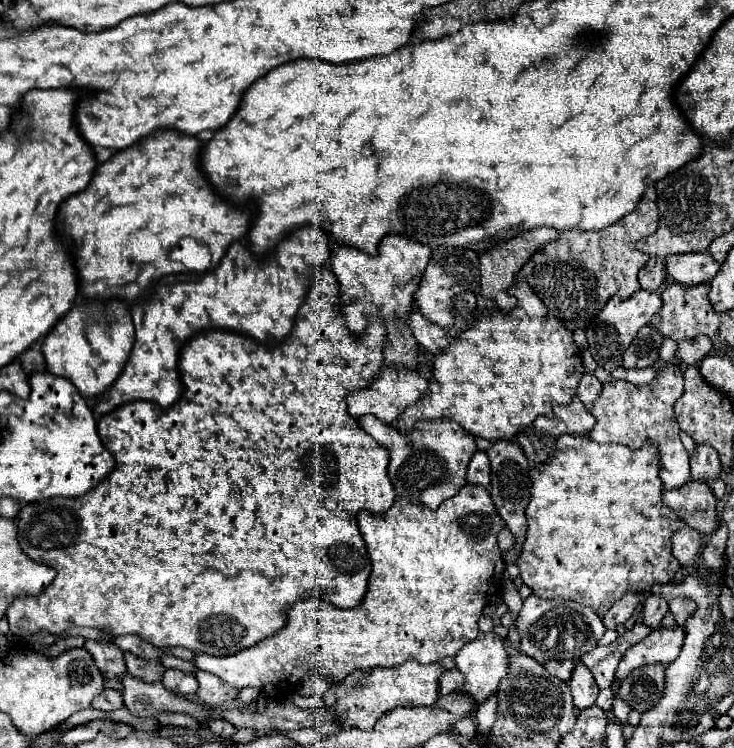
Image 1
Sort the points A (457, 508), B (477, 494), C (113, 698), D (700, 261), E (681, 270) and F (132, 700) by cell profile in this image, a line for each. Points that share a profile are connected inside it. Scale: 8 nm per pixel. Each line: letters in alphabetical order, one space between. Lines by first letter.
A B
C
D E
F

